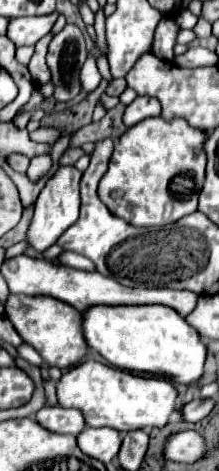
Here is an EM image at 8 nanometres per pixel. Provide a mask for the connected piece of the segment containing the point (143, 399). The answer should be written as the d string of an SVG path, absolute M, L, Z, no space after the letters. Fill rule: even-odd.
M83 361L69 369L57 383L57 399L61 407L81 409L87 427L113 427L121 433L135 429L161 429L169 423L171 413L177 409L177 387L163 377L143 377L123 371L99 361Z

